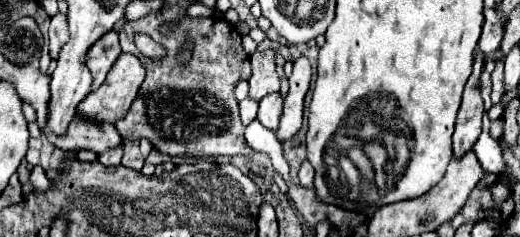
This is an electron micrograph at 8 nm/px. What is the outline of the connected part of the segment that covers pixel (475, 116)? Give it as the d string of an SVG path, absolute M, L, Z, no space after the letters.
M477 52L475 64L473 64L473 74L463 90L463 102L459 108L455 134L453 134L453 154L457 158L467 154L481 134L481 118L485 112L483 98L481 98L481 92L477 88L481 70L483 70L483 54Z

